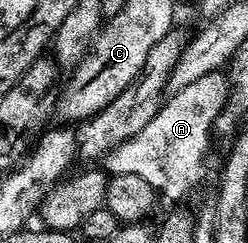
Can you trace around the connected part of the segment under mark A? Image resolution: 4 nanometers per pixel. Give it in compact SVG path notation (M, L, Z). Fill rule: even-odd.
M218 71L209 75L201 75L201 79L189 83L189 87L181 87L181 91L170 94L166 98L168 101L163 106L152 112L151 118L121 147L117 147L104 157L101 165L108 174L111 175L137 175L149 183L149 187L155 189L156 194L168 197L171 201L179 201L182 197L187 197L203 181L203 168L207 165L207 148L211 145L211 128L215 125L215 120L224 116L229 100L229 77L226 72Z

